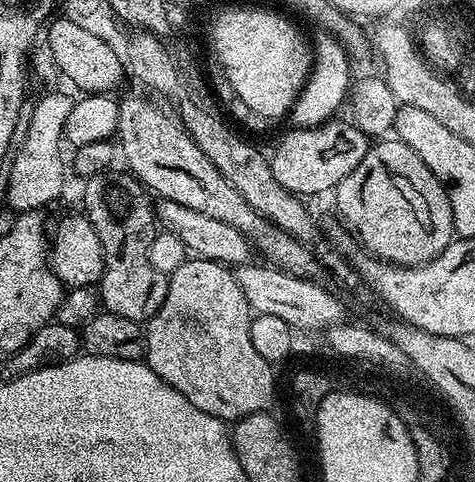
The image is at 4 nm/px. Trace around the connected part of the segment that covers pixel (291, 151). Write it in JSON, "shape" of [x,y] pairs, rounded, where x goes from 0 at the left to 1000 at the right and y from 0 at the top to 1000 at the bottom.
{"shape":[[[691,247],[659,266],[617,263],[568,315],[577,369],[585,369],[592,386],[621,407],[651,411],[672,398],[697,400],[716,384],[720,369],[728,369],[728,361],[737,361],[737,353],[745,353],[762,328],[771,328],[779,305],[777,284],[747,255],[712,247]]]}

